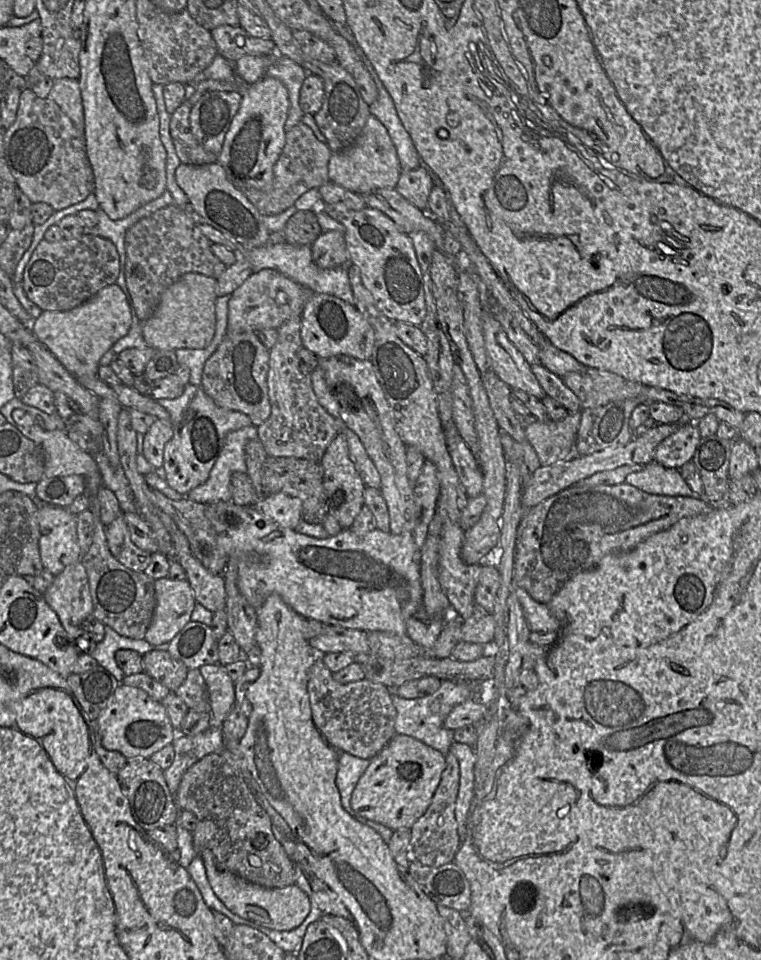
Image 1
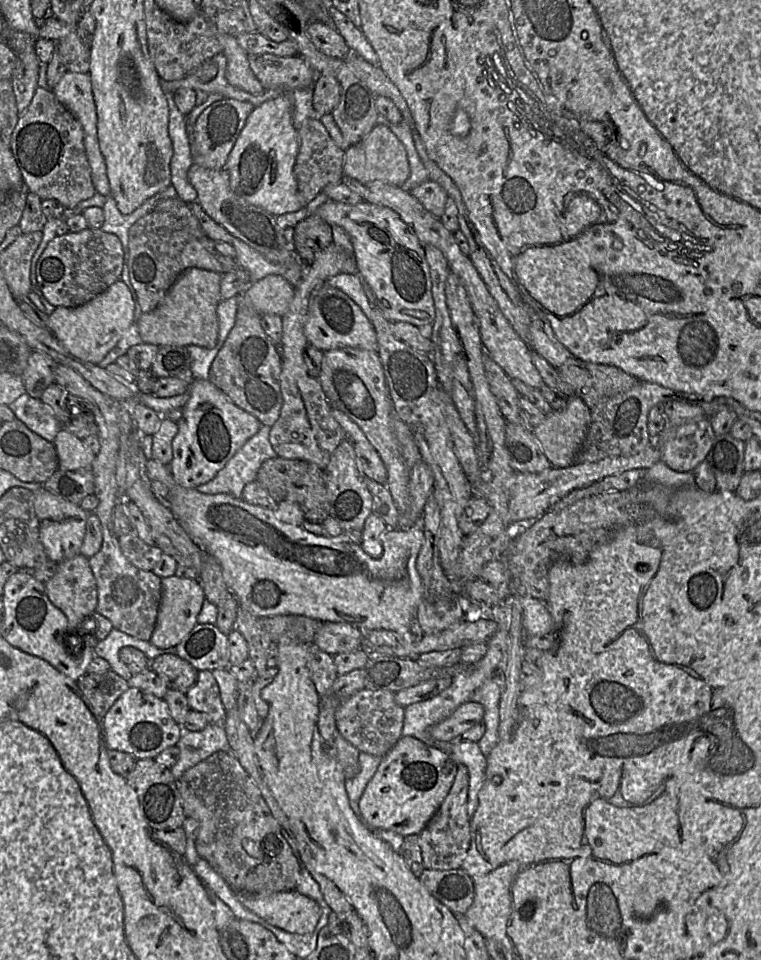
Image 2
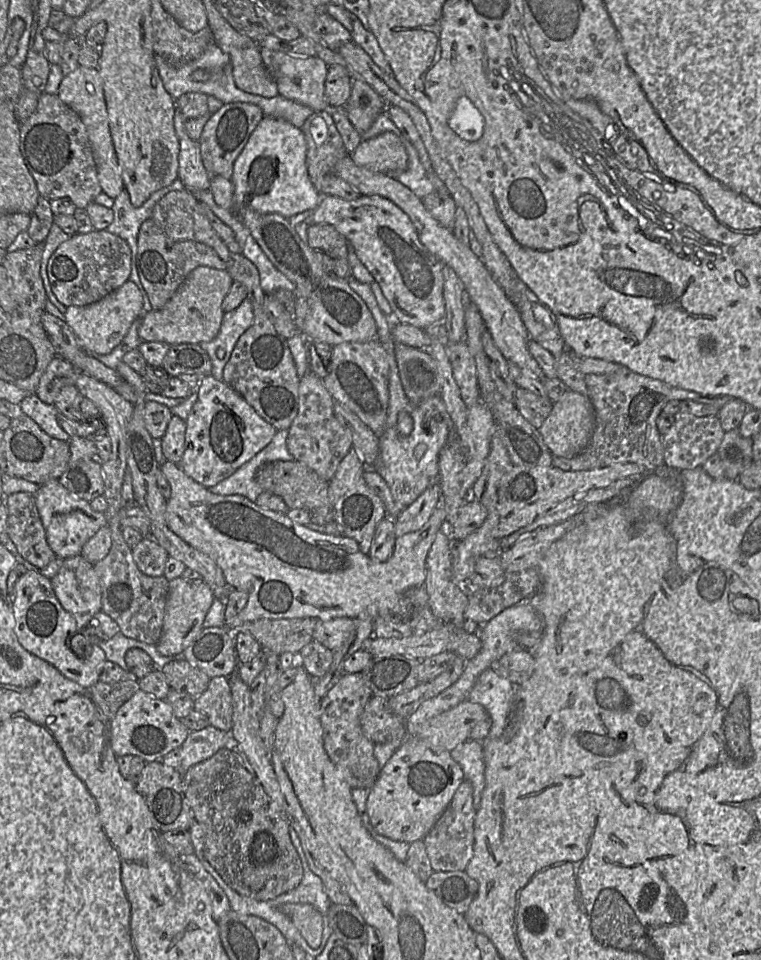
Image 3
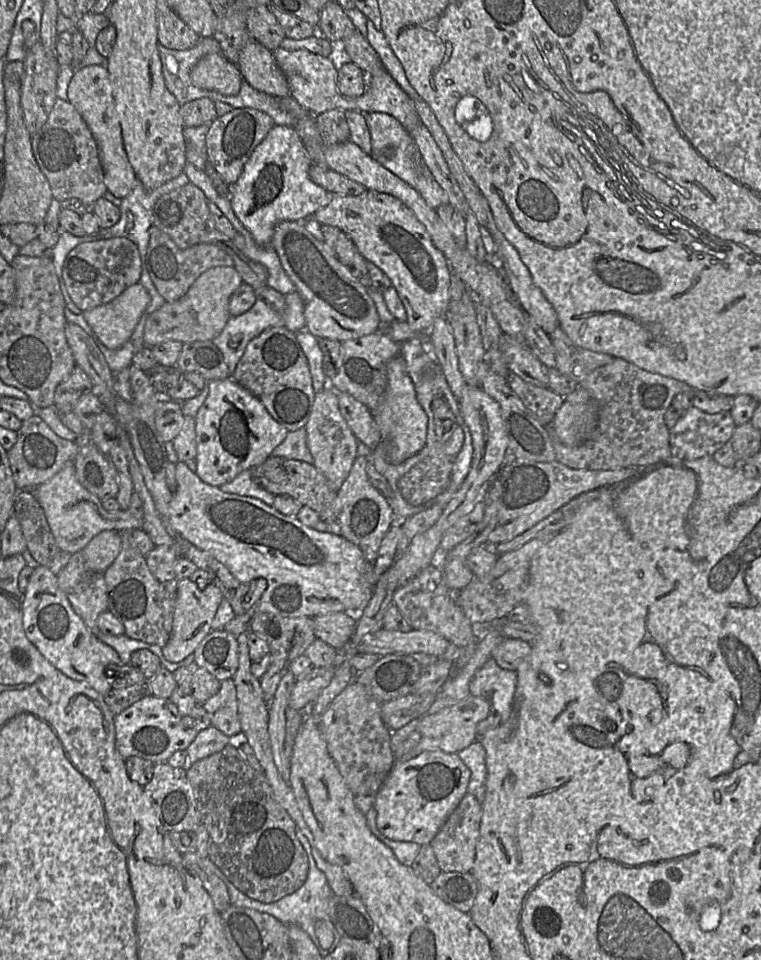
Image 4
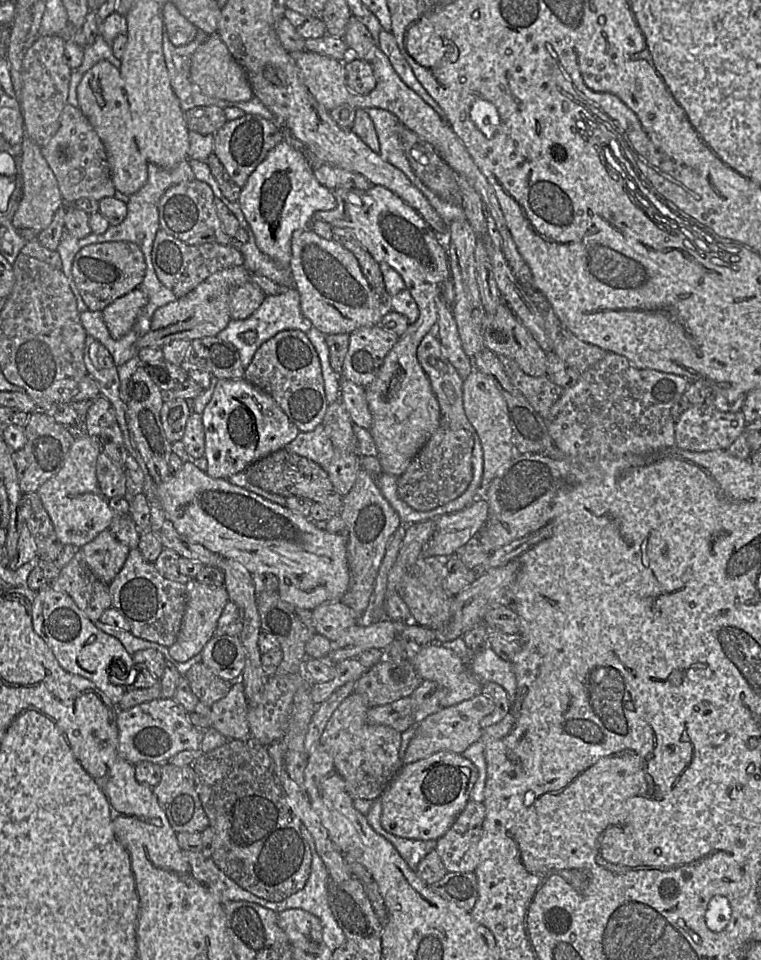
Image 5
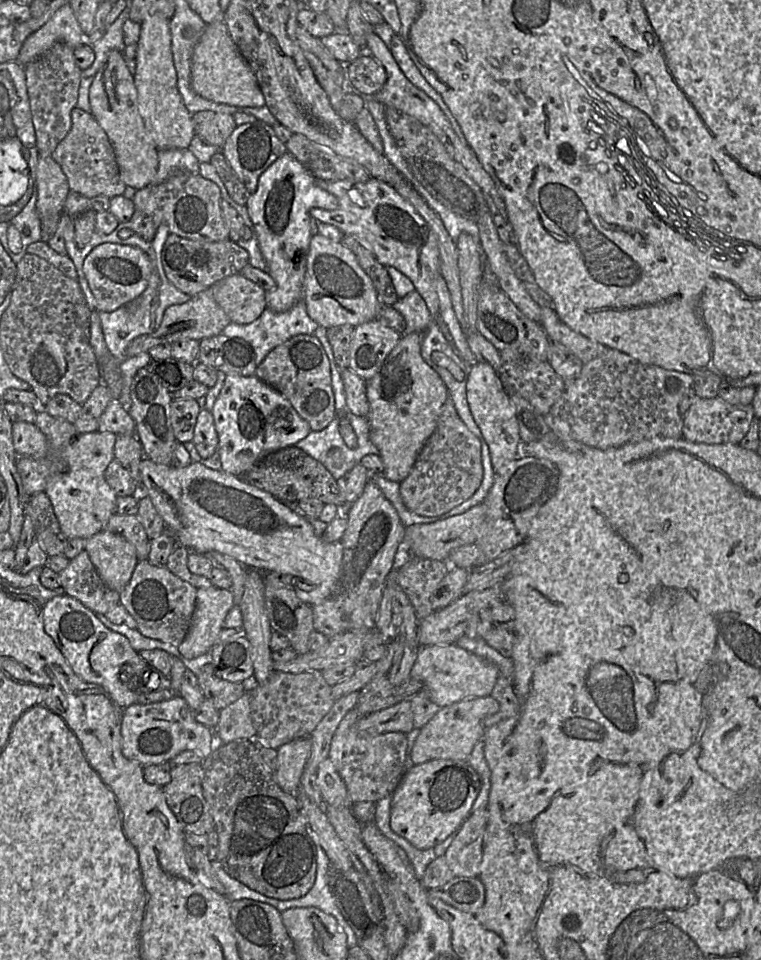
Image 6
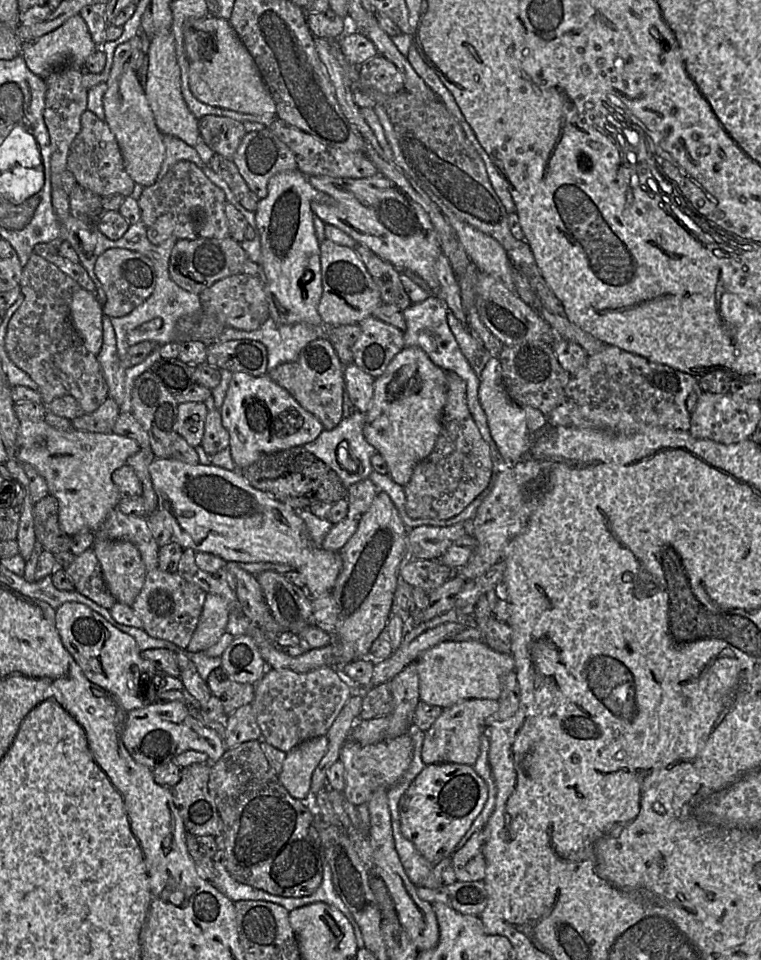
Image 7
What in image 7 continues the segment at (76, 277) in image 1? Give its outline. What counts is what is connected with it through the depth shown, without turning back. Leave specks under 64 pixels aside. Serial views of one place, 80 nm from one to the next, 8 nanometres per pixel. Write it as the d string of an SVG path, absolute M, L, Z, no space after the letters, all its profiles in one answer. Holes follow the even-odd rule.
M110 248L102 253L94 266L95 283L106 294L103 312L108 317L120 317L130 313L153 293L157 274L153 262L146 255L124 248Z

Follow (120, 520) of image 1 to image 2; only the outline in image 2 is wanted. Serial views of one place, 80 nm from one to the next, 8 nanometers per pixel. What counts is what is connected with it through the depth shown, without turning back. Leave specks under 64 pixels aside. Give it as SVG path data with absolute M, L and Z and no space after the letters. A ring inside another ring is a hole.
M135 531L118 537L120 548L132 565L143 571L151 571L164 552L155 545L146 544Z

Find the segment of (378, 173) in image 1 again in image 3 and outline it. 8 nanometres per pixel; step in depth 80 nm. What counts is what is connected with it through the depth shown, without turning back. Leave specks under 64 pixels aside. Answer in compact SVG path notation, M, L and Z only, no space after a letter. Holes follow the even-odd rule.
M393 132L362 140L349 155L355 165L377 173L399 174L407 168L407 152Z

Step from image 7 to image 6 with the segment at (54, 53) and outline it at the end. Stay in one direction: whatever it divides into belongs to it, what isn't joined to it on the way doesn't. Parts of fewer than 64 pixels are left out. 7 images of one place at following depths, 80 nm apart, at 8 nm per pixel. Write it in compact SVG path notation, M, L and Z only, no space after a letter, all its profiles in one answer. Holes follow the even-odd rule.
M69 4L60 7L39 30L26 39L17 61L25 66L57 42L66 43L73 49L87 44L86 34Z

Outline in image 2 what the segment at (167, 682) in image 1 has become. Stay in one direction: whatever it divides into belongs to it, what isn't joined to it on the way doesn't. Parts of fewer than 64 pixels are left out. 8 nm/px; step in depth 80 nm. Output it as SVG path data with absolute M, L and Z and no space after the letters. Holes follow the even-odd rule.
M162 654L150 660L149 669L156 672L169 689L186 694L195 685L199 671L191 663L174 654Z

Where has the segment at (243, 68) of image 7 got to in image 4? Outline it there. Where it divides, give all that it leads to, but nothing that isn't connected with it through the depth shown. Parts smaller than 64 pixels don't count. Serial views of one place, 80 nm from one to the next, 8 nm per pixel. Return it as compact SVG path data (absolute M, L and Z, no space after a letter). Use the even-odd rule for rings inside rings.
M217 53L201 58L191 71L191 79L199 88L227 96L237 95L244 81L238 67Z

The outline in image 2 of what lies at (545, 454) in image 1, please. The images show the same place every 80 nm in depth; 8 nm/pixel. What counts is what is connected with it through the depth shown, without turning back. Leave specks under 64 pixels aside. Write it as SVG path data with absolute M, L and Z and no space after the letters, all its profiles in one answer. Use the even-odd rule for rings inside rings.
M577 395L567 398L567 406L558 411L551 410L532 432L553 467L563 468L571 465L580 450L591 420L591 409Z

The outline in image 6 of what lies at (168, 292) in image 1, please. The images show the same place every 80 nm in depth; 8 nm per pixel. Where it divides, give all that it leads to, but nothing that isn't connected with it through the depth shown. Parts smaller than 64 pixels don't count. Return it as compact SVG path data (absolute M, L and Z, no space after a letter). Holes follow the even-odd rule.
M208 288L183 304L168 307L163 315L160 326L154 332L135 338L126 349L126 357L131 358L140 353L148 352L150 349L165 344L174 344L179 341L197 340L211 338L222 334L230 323L230 319L214 300L212 288Z

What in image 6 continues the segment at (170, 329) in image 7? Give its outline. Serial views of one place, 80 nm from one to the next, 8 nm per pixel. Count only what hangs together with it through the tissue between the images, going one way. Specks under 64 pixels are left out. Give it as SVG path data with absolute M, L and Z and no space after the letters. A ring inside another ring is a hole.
M161 258L158 262L158 272L152 267L149 283L145 291L137 299L127 303L114 312L98 312L105 343L115 357L122 363L127 359L126 349L137 337L154 332L161 324L165 310L172 306L183 304L191 299L191 296L178 290L165 276Z

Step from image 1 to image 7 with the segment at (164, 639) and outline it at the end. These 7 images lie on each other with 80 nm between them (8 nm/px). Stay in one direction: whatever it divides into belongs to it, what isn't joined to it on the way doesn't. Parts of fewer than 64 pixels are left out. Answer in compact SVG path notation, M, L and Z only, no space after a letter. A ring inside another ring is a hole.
M207 594L197 628L187 648L188 652L205 652L227 632L232 604L223 597Z

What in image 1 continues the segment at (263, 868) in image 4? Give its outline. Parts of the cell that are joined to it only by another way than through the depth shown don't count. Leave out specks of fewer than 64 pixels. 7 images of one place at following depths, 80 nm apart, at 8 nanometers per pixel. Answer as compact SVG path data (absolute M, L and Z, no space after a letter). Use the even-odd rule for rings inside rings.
M220 753L208 754L186 770L175 794L175 803L179 810L189 811L197 819L192 836L198 856L203 850L210 850L218 869L267 889L284 888L295 884L296 873L293 863L275 838L271 827L270 818L282 819L281 816L266 800L255 781L245 779Z

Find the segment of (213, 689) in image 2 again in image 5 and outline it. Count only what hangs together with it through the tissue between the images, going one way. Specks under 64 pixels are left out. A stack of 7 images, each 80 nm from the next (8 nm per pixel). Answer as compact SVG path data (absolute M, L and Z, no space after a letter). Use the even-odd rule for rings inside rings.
M240 678L224 698L211 706L212 727L228 740L247 739L251 732L248 722L249 705Z

